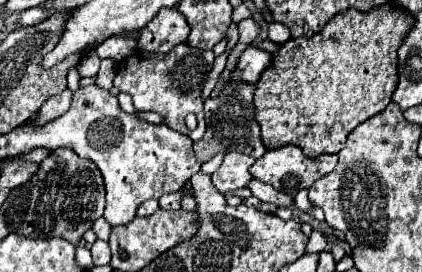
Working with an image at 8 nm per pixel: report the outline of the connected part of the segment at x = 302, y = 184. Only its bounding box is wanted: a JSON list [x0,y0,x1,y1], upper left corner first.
[251,146,337,196]

